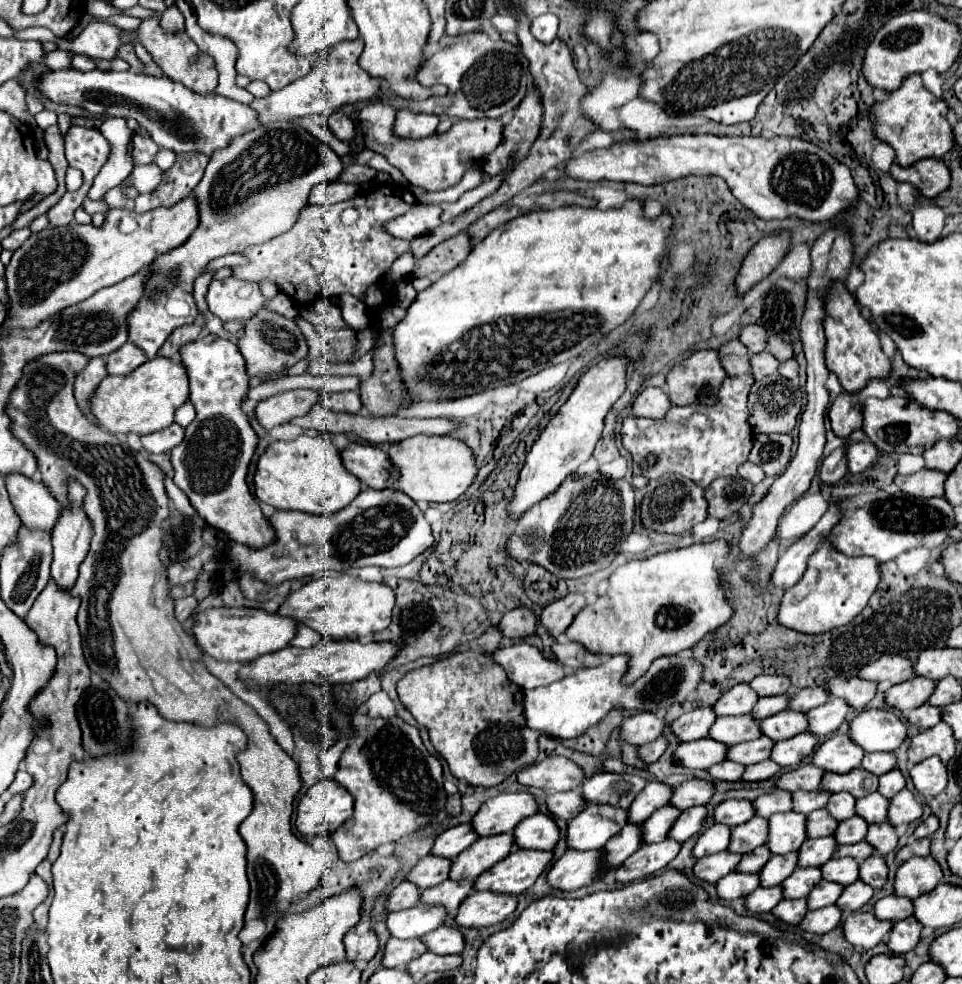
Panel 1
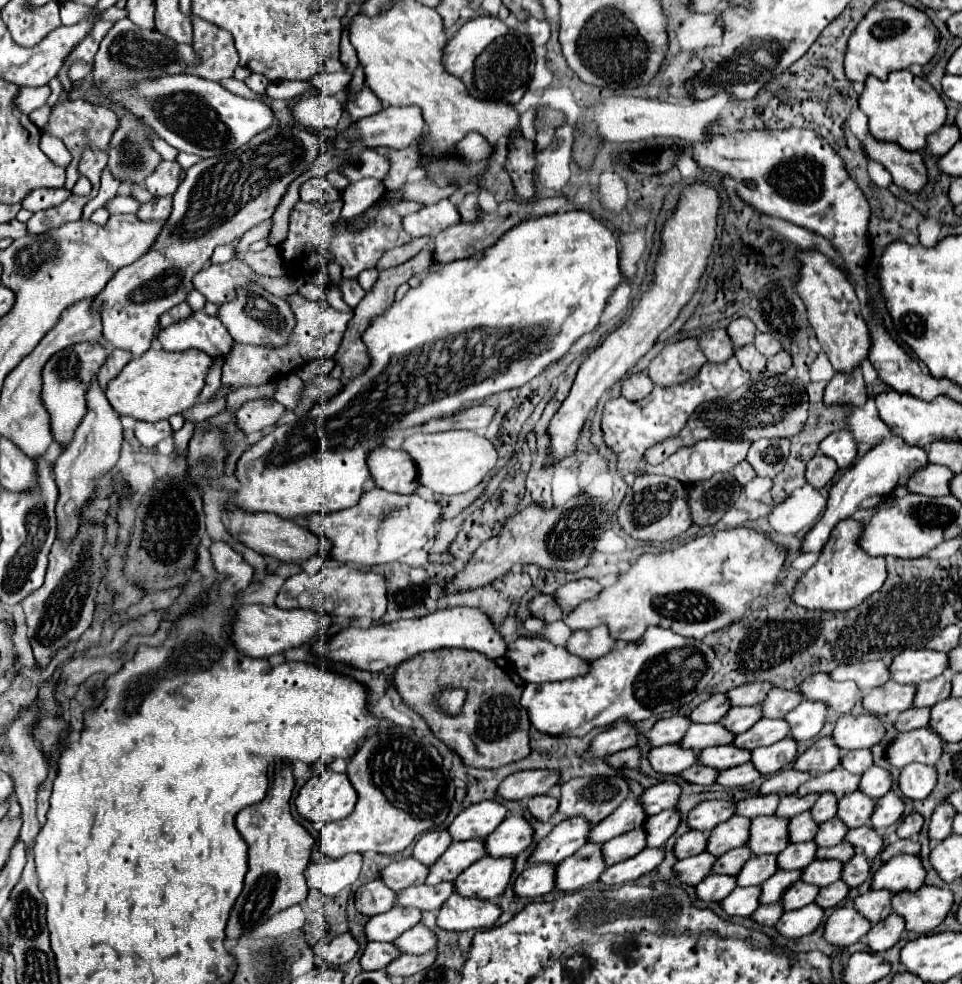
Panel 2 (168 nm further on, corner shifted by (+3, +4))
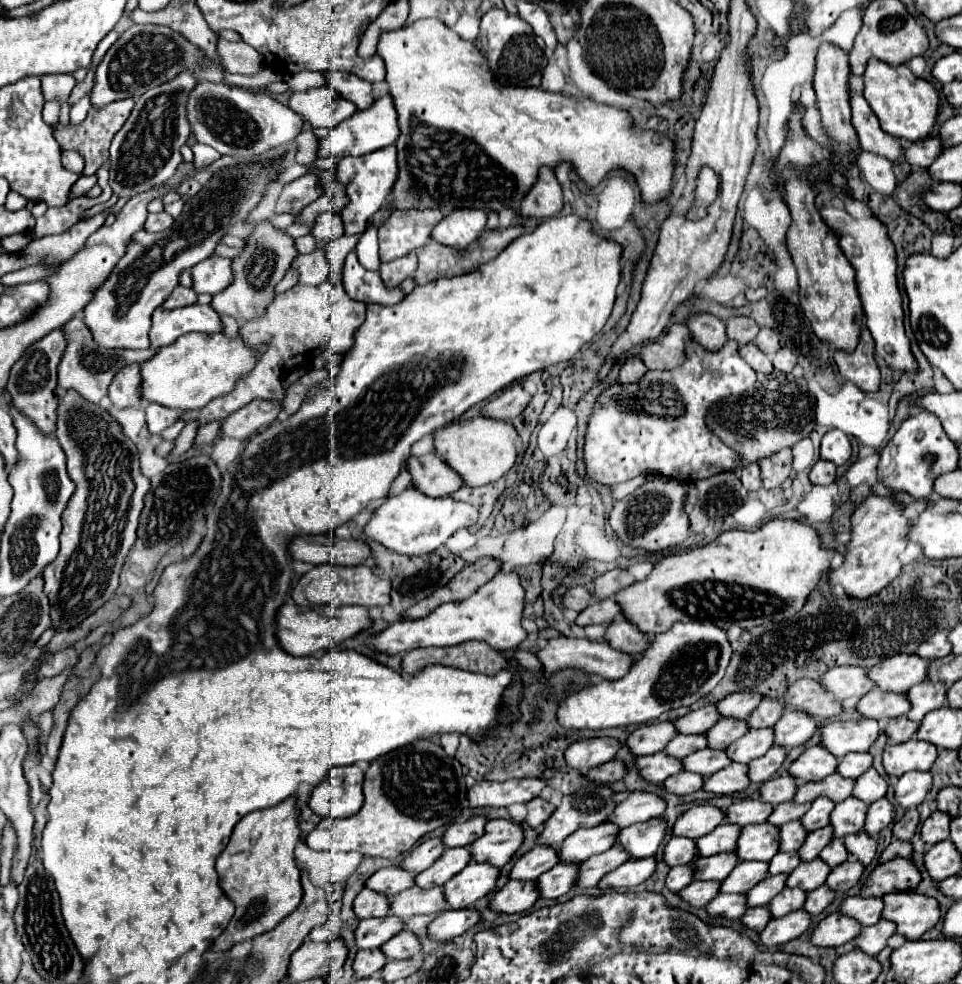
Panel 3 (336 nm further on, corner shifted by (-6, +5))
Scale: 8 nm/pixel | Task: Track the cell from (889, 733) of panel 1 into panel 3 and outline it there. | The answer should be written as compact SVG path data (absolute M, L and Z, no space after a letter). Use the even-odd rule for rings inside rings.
M874 719L834 721L822 727L822 745L842 759L850 751L868 751L880 733L882 729Z

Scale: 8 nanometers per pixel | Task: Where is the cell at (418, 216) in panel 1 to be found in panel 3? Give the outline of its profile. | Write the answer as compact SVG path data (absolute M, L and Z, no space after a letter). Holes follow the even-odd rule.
M460 207L444 215L444 219L432 227L430 237L436 239L438 243L462 249L468 247L474 239L478 239L484 227L486 227L486 211Z

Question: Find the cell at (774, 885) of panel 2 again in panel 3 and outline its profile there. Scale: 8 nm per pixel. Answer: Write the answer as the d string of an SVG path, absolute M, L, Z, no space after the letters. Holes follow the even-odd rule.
M774 875L774 877L762 879L762 883L758 883L756 887L752 887L752 889L746 893L746 897L748 897L748 907L768 905L770 899L774 899L784 887L786 887L786 875Z

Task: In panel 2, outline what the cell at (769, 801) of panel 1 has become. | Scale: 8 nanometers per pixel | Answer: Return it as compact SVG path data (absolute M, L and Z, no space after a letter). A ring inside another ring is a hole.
M769 794L769 796L749 796L745 800L739 800L735 804L735 814L745 816L745 818L757 818L757 816L771 816L775 814L779 804L779 796Z

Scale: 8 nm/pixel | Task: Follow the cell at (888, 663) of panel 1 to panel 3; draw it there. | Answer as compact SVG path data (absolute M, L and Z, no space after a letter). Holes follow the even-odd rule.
M832 667L820 681L838 701L848 697L862 697L876 687L862 667Z

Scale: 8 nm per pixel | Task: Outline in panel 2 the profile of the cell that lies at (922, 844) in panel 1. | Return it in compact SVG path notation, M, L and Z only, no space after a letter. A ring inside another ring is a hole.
M897 840L889 846L885 846L885 850L881 852L881 860L887 862L889 858L893 858L897 854L919 854L919 848L921 848L921 844L915 840Z

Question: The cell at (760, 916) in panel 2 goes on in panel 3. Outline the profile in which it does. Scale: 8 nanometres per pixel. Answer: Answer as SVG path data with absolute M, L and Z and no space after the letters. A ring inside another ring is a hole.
M764 905L764 907L750 907L740 921L742 921L746 927L754 929L754 931L762 931L762 929L770 923L770 919L772 919L772 913L770 913L770 909Z

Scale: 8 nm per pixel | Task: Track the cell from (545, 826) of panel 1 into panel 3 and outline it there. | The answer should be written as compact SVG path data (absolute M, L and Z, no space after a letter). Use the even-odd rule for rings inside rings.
M494 819L486 823L486 833L482 839L476 839L470 853L474 861L492 863L496 867L504 867L512 855L524 843L524 829L520 823L512 819Z

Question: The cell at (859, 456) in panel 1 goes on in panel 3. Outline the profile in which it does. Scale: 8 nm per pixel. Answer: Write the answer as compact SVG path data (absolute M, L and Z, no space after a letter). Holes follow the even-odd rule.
M830 429L824 437L822 437L822 445L820 445L820 457L826 461L832 461L836 465L844 465L852 455L852 447L850 447L850 439L846 437L844 431L840 429Z

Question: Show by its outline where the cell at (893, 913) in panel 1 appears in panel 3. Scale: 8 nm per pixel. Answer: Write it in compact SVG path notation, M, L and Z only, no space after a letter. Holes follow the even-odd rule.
M846 897L840 905L840 913L858 919L862 925L874 925L882 919L884 901L880 897Z

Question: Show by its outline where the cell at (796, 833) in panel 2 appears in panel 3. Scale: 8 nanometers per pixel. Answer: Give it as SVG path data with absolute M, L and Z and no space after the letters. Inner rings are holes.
M790 821L780 827L780 851L798 851L806 841L806 829L802 821Z

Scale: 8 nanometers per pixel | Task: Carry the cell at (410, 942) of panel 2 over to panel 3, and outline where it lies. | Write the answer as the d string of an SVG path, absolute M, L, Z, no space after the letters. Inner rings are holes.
M400 931L398 937L390 939L390 943L384 943L380 947L388 959L410 959L422 951L422 945L418 941L418 935L412 931Z

